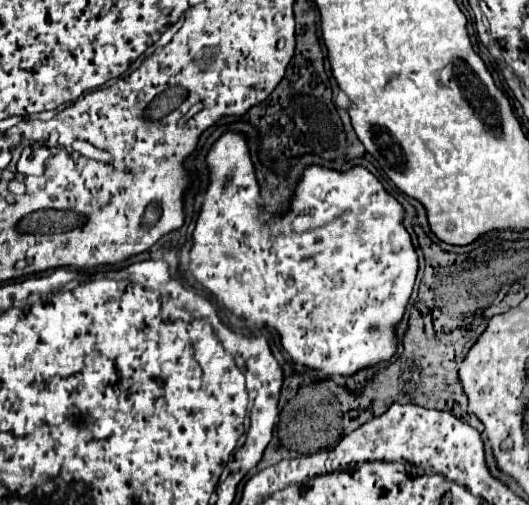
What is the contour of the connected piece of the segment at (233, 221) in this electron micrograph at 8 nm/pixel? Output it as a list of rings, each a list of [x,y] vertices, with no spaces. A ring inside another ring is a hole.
[[[226,131],[222,137],[210,147],[206,153],[206,165],[208,165],[208,185],[202,199],[202,209],[196,221],[196,229],[192,233],[192,249],[190,249],[190,265],[188,273],[210,291],[212,297],[216,297],[226,309],[230,309],[236,317],[252,323],[252,325],[264,325],[274,329],[280,335],[280,343],[284,351],[290,355],[290,359],[296,365],[306,365],[310,369],[316,369],[320,373],[328,375],[340,375],[340,377],[352,377],[362,369],[374,367],[378,363],[384,363],[392,359],[398,351],[398,337],[396,327],[400,325],[400,319],[406,313],[406,305],[410,301],[416,273],[418,273],[418,253],[412,245],[412,239],[404,227],[404,207],[382,187],[382,183],[362,165],[354,165],[344,171],[336,169],[324,169],[320,165],[306,165],[300,177],[300,183],[296,185],[298,191],[292,193],[286,213],[272,215],[268,221],[260,223],[260,185],[256,179],[256,167],[250,159],[250,147],[248,137],[240,131]]]

